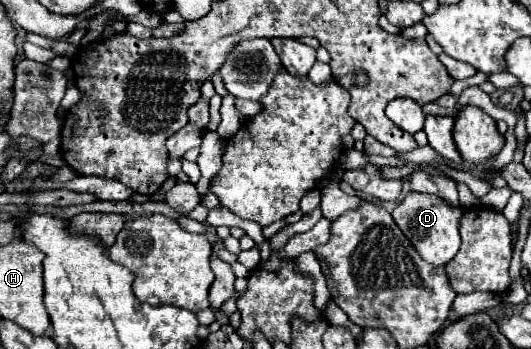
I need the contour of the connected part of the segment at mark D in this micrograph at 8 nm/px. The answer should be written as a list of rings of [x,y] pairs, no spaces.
[[[409,192],[393,210],[393,220],[403,230],[403,234],[411,240],[411,244],[419,250],[425,262],[433,266],[445,266],[459,250],[461,236],[459,236],[459,222],[463,216],[461,206],[451,206],[447,200],[435,194],[421,194]]]

